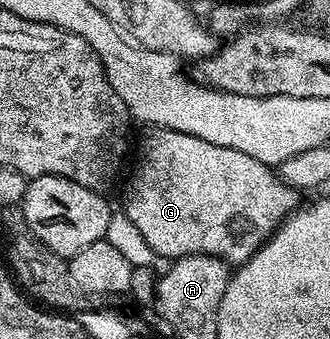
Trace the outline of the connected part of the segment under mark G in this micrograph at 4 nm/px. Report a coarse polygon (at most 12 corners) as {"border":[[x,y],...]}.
{"border":[[142,141],[124,212],[162,257],[245,265],[299,208],[271,166]]}

